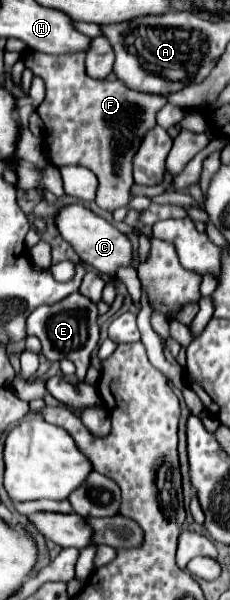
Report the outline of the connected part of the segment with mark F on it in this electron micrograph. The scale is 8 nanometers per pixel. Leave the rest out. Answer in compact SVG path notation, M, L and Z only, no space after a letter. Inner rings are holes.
M26 53L26 67L40 75L46 85L46 99L38 113L44 121L44 143L54 165L82 165L98 177L96 203L114 211L130 203L134 155L144 135L156 127L156 113L166 105L164 95L140 93L126 87L120 79L96 81L88 77L84 55L48 57L46 53Z

